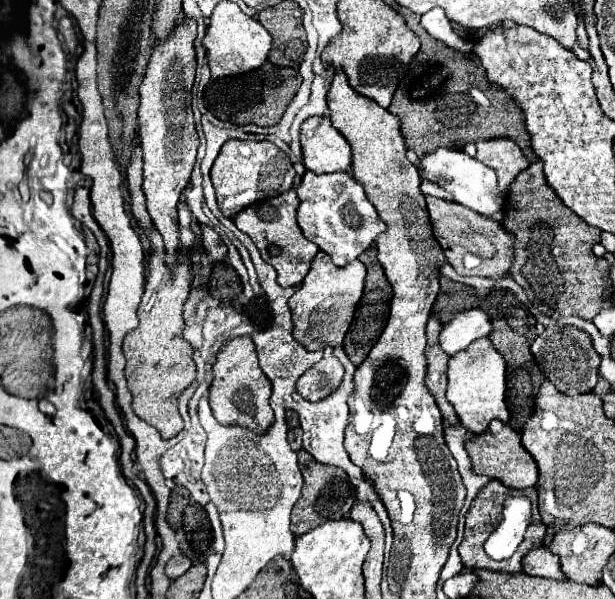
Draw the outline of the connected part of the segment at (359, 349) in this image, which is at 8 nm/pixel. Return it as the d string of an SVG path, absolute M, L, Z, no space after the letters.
M372 247L372 249L364 251L364 253L360 255L360 261L362 261L362 263L366 265L366 269L368 269L366 287L364 287L364 297L362 297L360 303L358 303L358 313L356 313L356 317L354 317L354 321L352 321L352 327L350 327L350 331L346 333L346 339L344 339L344 349L346 349L348 357L350 357L356 365L360 365L360 363L368 357L370 349L372 349L374 343L378 341L378 337L380 337L380 333L382 333L382 329L384 329L384 323L386 323L386 319L388 319L388 309L390 309L390 299L392 299L392 287L390 287L390 283L386 281L384 271L382 271L382 267L380 267L380 263L378 263L378 259L376 259L376 249Z

